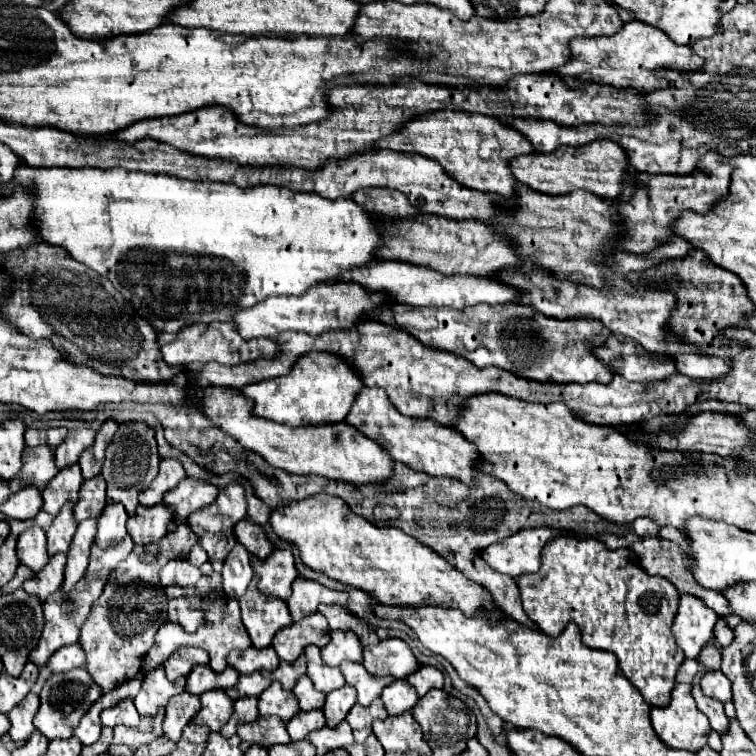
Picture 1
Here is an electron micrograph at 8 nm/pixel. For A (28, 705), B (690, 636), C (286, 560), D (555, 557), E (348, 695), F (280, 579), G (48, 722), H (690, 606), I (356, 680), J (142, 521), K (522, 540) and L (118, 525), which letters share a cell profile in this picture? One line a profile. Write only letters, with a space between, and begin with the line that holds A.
A
B H
C F
D
E
G
I
J
K
L

